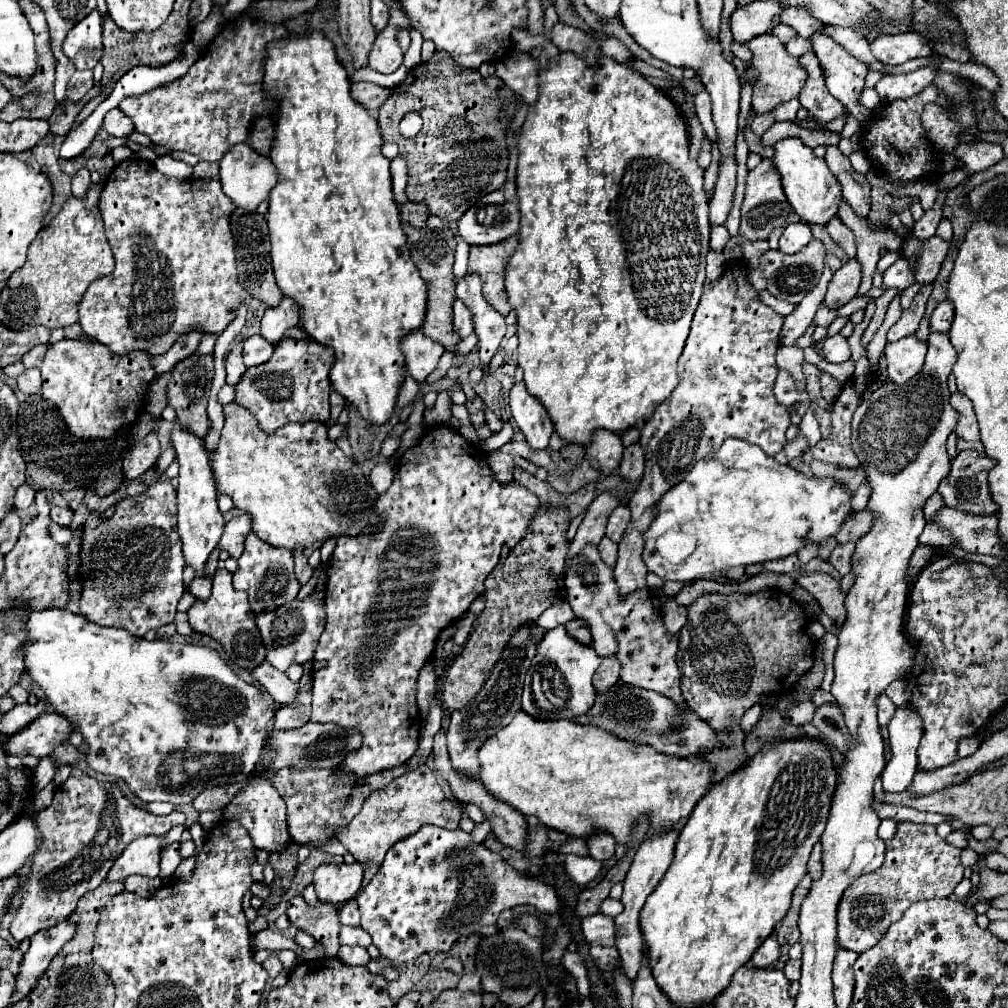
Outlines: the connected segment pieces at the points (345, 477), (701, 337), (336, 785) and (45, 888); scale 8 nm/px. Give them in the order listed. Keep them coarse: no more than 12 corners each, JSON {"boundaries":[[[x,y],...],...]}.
{"boundaries":[[[223,406],[219,494],[273,546],[377,524],[323,422],[259,430]],[[745,264],[705,282],[679,384],[641,430],[613,568],[647,586],[655,500],[727,438],[783,450],[783,316]],[[405,766],[365,778],[341,770],[293,772],[273,784],[289,834],[319,846]],[[71,766],[9,928],[67,918],[133,840],[185,824]]]}

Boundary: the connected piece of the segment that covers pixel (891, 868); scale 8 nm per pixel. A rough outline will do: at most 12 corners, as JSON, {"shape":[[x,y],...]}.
{"shape":[[899,822],[883,866],[837,910],[839,946],[863,954],[915,900],[963,880],[961,848]]}

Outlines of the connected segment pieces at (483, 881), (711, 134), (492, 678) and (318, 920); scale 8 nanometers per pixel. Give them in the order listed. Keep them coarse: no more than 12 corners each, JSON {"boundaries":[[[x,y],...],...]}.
{"boundaries":[[[423,824],[361,888],[361,928],[409,962],[503,910],[561,912],[461,828]],[[703,90],[695,96],[697,118],[705,134],[716,142],[717,133],[711,122],[711,98]],[[523,626],[493,674],[451,714],[455,770],[477,778],[479,744],[513,720],[535,642]],[[303,896],[287,902],[297,930],[315,936],[337,956],[339,912],[331,902],[309,906]]]}

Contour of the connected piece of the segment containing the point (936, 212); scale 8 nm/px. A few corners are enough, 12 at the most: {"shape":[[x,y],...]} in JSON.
{"shape":[[939,188],[935,204],[915,220],[913,234],[927,240],[943,218],[949,188]]}

